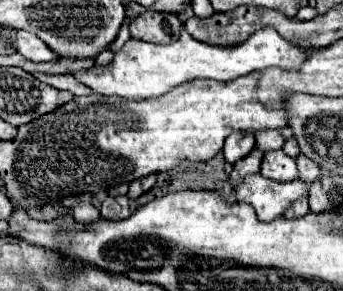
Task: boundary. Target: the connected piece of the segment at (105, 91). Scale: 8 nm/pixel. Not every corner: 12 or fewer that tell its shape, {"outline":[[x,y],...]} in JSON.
{"outline":[[270,27],[234,47],[186,33],[130,39],[72,75],[98,95],[148,99],[198,77],[296,69],[304,49]]}

